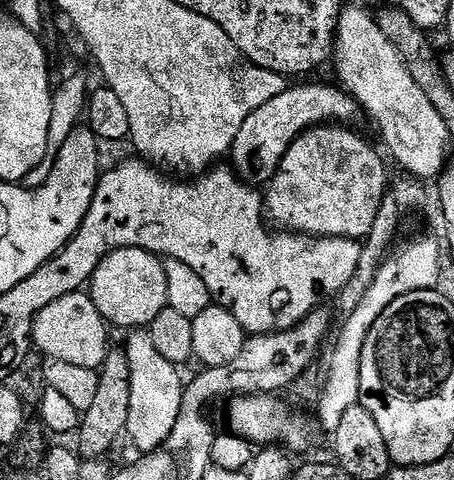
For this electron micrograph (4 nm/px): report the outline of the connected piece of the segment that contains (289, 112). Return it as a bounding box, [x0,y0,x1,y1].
[228,82,360,186]

